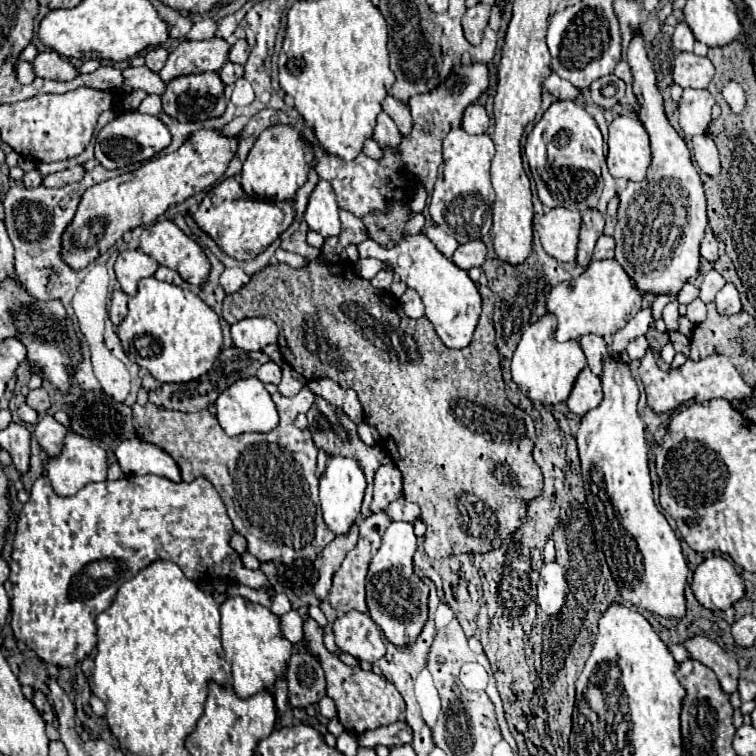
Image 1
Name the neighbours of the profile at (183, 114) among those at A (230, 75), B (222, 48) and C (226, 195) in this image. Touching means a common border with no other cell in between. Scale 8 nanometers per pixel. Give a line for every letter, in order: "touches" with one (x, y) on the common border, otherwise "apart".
A: touches (221, 78)
B: touches (192, 73)
C: apart

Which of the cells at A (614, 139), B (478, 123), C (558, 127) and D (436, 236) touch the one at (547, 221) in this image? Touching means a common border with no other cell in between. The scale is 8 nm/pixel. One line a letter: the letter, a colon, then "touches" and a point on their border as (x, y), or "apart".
A: apart
B: apart
C: touches (567, 208)
D: apart

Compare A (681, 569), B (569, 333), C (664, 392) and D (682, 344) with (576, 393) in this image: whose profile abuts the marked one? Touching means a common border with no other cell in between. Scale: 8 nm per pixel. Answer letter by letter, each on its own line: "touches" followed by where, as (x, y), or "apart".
A: touches (600, 401)
B: apart
C: apart
D: apart

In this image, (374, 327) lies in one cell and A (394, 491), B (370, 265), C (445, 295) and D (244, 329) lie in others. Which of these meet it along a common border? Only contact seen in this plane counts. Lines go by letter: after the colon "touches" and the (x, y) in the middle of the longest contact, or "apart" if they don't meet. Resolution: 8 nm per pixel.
A: touches (401, 476)
B: touches (360, 275)
C: touches (473, 332)
D: touches (263, 317)

